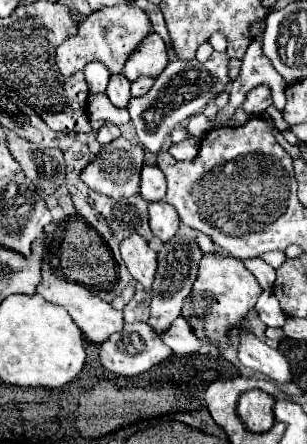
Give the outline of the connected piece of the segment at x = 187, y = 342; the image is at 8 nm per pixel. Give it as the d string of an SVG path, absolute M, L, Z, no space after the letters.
M183 317L175 319L175 323L171 323L171 327L167 327L167 331L157 331L157 335L161 337L161 341L165 345L169 345L179 355L189 355L189 353L209 347L207 341L201 341L193 335L191 327L187 325L187 321Z

